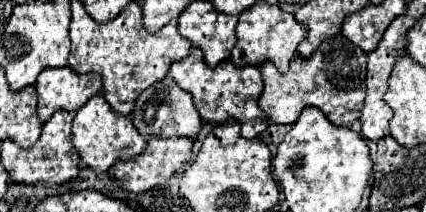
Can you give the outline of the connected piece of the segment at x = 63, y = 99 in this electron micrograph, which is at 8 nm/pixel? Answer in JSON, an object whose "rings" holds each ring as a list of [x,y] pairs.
{"rings":[[[45,68],[37,78],[37,114],[41,122],[47,122],[55,110],[77,112],[91,96],[101,92],[101,76],[99,74],[77,74],[63,68]]]}

